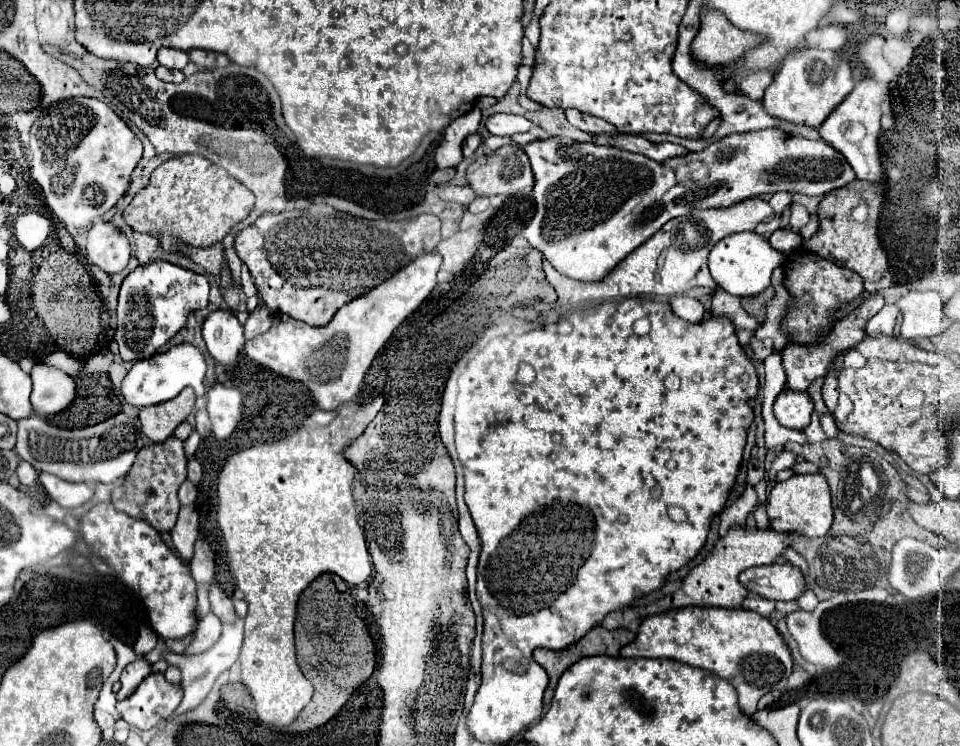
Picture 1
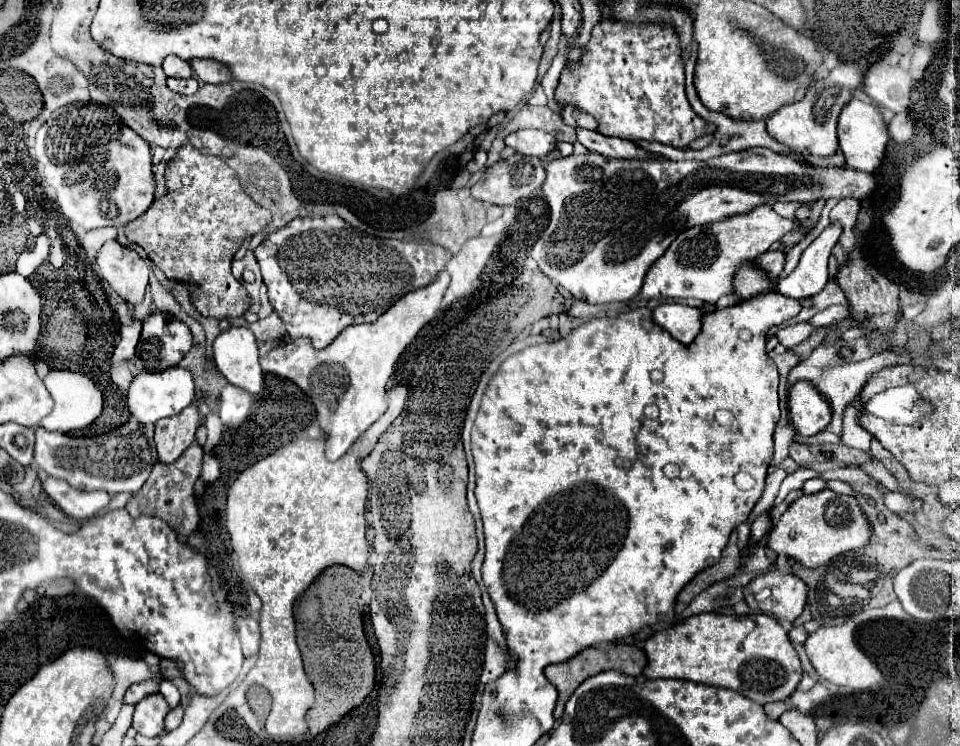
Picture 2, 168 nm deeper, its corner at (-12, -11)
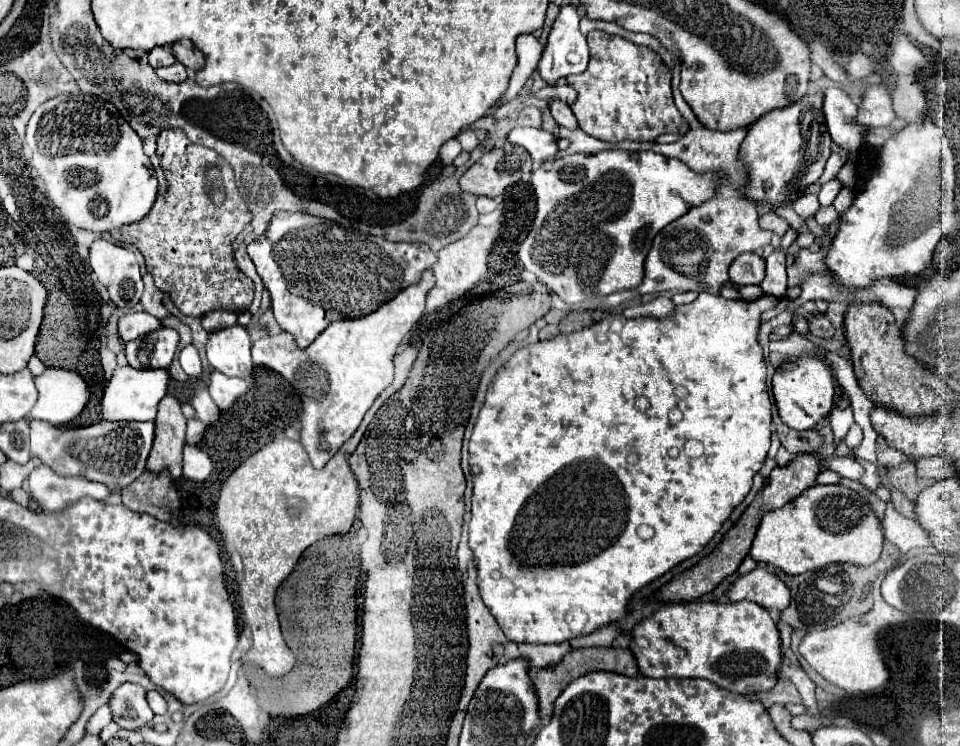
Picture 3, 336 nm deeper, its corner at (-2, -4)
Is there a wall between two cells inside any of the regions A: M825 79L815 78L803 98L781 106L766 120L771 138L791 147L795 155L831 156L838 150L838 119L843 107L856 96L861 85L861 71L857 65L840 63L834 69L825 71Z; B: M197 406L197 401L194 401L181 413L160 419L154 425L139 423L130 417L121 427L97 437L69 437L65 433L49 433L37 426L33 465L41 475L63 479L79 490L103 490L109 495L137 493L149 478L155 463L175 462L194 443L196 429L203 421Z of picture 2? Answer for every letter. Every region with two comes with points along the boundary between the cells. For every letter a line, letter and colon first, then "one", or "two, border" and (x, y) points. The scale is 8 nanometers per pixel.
A: one
B: two, border (153, 425), (153, 442), (159, 460)

